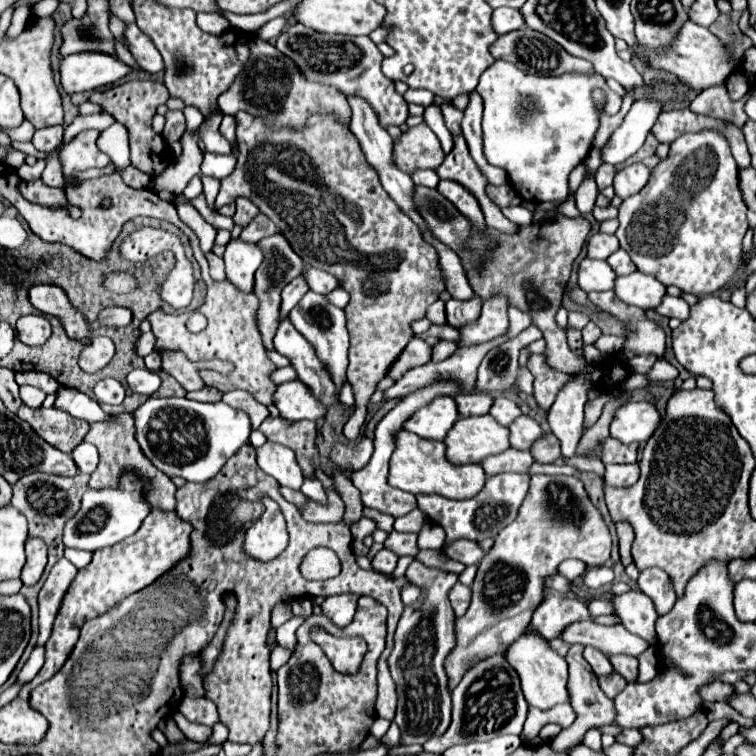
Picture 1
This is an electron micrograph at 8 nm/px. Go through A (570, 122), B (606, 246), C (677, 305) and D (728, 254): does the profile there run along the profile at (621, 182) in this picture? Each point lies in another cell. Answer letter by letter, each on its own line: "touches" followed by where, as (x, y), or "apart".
A: apart
B: apart
C: apart
D: touches (641, 189)

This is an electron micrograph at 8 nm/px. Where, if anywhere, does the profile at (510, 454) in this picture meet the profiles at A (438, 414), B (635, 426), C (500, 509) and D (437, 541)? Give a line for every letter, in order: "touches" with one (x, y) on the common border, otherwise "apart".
A: apart
B: apart
C: touches (507, 472)
D: apart

